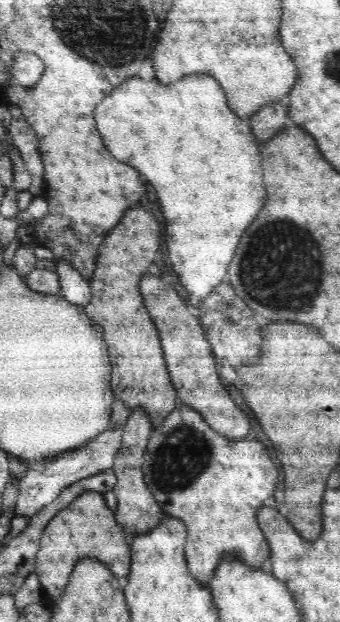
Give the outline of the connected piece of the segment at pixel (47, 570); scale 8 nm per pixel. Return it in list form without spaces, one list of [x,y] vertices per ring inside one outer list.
[[[84,492],[79,498],[72,500],[72,504],[68,504],[64,510],[58,512],[48,523],[40,539],[40,548],[36,557],[36,568],[34,572],[40,579],[43,594],[48,598],[52,598],[54,602],[60,600],[60,596],[64,594],[64,588],[70,580],[72,570],[82,558],[95,558],[103,562],[107,567],[114,572],[116,578],[126,581],[130,572],[131,566],[131,550],[130,539],[127,534],[119,527],[115,521],[115,512],[112,511],[106,504],[105,498],[99,492]]]

